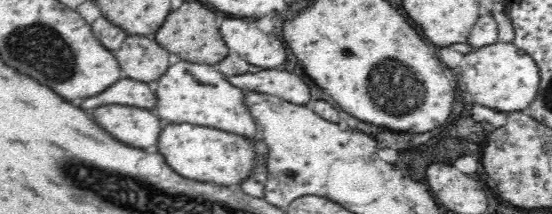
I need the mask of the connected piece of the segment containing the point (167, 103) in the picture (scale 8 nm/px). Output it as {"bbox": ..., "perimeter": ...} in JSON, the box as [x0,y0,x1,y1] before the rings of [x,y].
{"bbox":[153,61,257,139],"perimeter":[[[179,61],[167,69],[167,73],[153,83],[157,93],[157,113],[170,123],[191,123],[201,127],[213,127],[230,131],[247,139],[257,139],[257,127],[249,107],[244,103],[241,88],[231,85],[221,75],[215,83],[199,83],[191,75],[191,62]]]}

